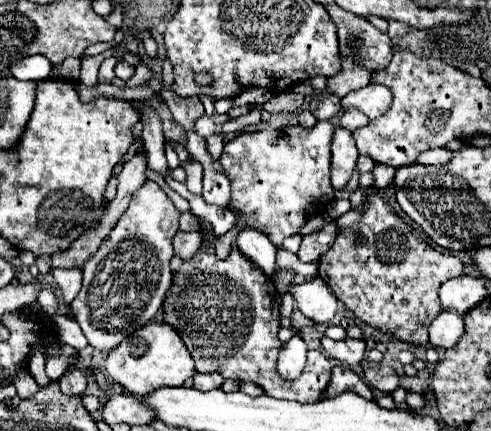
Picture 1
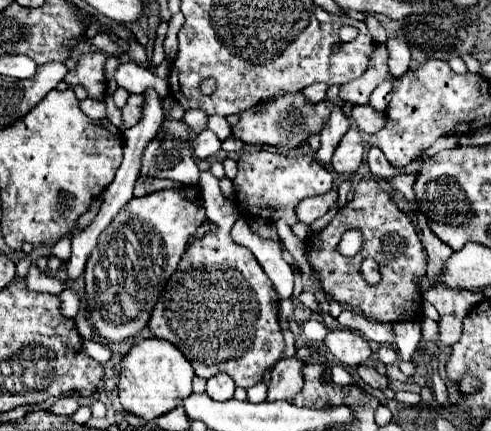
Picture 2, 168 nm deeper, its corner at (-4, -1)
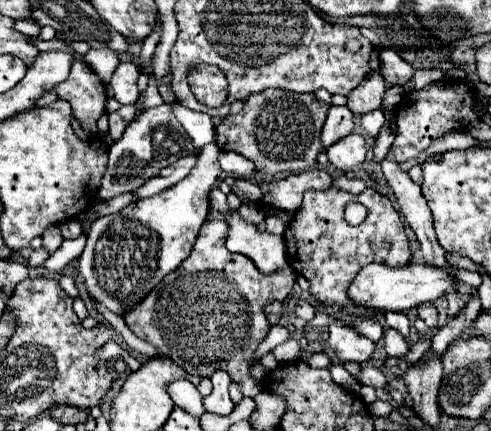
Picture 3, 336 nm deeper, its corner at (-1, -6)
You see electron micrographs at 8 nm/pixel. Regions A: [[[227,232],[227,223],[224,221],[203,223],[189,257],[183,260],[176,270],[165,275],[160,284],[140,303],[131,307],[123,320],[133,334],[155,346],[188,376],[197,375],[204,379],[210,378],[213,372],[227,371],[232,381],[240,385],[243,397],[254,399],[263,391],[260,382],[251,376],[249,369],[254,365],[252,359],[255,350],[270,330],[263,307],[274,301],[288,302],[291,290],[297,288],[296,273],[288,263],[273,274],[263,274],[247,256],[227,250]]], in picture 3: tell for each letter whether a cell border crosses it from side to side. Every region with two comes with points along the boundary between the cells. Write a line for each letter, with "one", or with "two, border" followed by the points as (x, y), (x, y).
A: one

